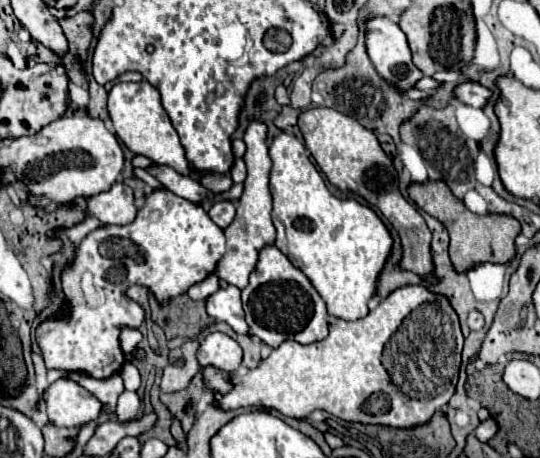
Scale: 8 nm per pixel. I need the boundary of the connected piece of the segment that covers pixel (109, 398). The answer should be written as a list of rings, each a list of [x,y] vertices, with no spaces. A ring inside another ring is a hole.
[[[73,373],[71,379],[77,381],[77,383],[81,383],[83,387],[87,387],[87,390],[105,405],[105,411],[113,409],[113,405],[115,405],[113,401],[117,401],[117,397],[125,391],[125,387],[123,387],[123,379],[121,379],[119,375],[113,375],[113,377],[109,377],[109,379],[99,381],[99,379],[81,377],[81,375]]]

